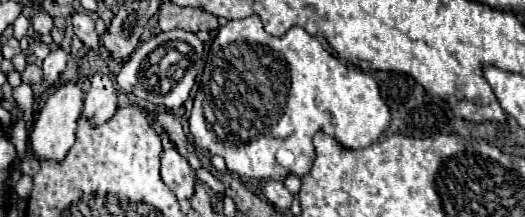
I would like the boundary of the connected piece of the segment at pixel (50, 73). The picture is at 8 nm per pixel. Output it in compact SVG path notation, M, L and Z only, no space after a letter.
M56 49L50 53L50 57L44 59L44 65L42 65L42 87L44 89L52 89L56 85L56 81L60 79L60 75L64 73L66 69L66 53L62 49Z

